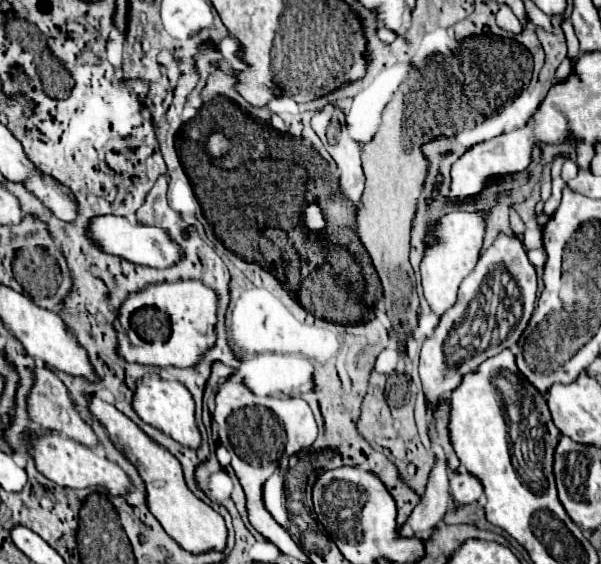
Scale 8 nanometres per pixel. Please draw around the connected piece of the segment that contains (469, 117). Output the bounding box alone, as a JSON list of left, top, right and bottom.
[356,35,532,309]

